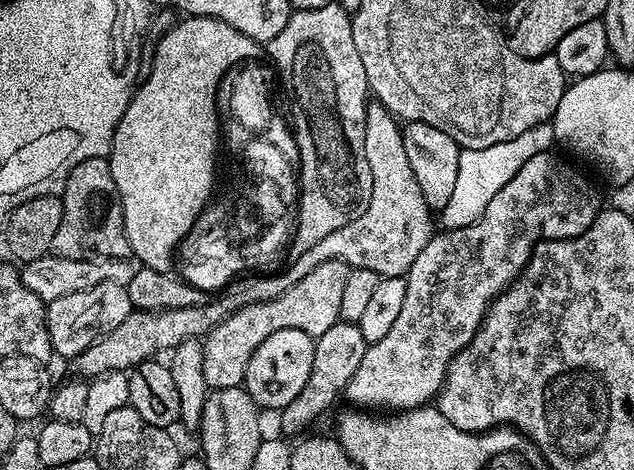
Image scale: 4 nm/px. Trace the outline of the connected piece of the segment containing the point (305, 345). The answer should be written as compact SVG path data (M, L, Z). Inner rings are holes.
M278 329L278 333L270 333L258 349L254 349L254 357L250 357L250 365L246 365L244 374L243 388L250 393L250 397L256 403L257 407L267 409L267 407L276 407L283 409L302 393L302 388L306 381L310 381L310 369L314 369L314 357L316 356L316 341L313 336L308 335L302 329Z

